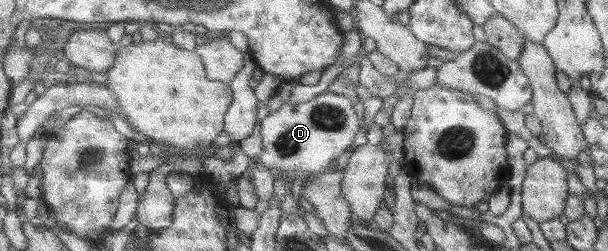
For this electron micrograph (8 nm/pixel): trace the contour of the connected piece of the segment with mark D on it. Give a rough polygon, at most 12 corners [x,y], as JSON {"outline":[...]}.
{"outline":[[325,90],[259,124],[260,162],[326,173],[363,136],[349,91]]}

